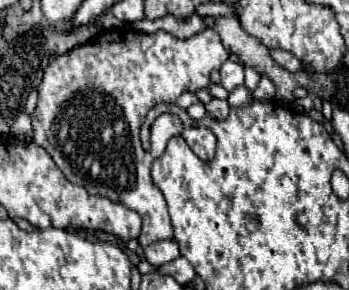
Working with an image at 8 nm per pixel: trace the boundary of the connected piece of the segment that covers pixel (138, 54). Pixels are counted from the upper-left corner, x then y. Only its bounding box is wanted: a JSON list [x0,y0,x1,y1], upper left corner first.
[32,28,228,246]

